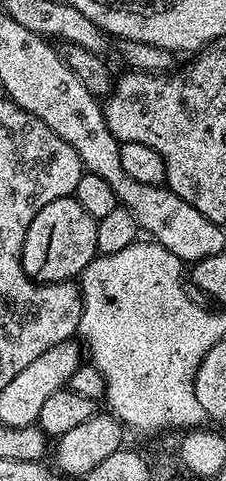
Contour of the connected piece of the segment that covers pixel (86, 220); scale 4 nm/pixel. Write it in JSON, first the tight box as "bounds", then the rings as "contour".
{"bounds":[22,196,98,285],"contour":[[[75,196],[59,197],[54,203],[46,203],[38,215],[30,223],[24,240],[22,251],[22,267],[31,281],[54,285],[57,283],[68,283],[79,278],[80,273],[91,261],[98,256],[96,252],[96,222],[97,218],[86,215],[82,207],[76,202]]]}

